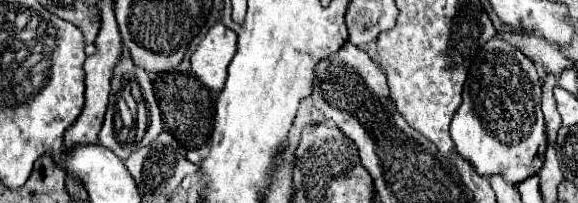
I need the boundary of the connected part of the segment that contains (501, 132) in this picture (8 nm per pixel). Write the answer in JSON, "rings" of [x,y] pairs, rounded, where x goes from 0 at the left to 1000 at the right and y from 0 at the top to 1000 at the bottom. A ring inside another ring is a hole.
{"rings":[[[849,187],[825,266],[818,325],[811,335],[808,355],[808,394],[804,394],[804,424],[801,424],[801,502],[794,522],[794,542],[787,552],[784,591],[780,591],[780,680],[787,690],[787,719],[791,719],[791,749],[808,778],[822,837],[832,857],[832,867],[846,867],[846,857],[874,857],[874,877],[881,877],[881,897],[905,897],[908,877],[915,867],[926,867],[936,818],[939,818],[939,768],[943,768],[943,729],[946,729],[946,670],[943,670],[943,611],[939,611],[939,552],[936,552],[936,394],[933,394],[933,365],[926,345],[926,315],[919,286],[912,286],[905,256],[898,256],[891,227],[884,227],[881,207],[874,197],[863,197],[863,187]]]}

